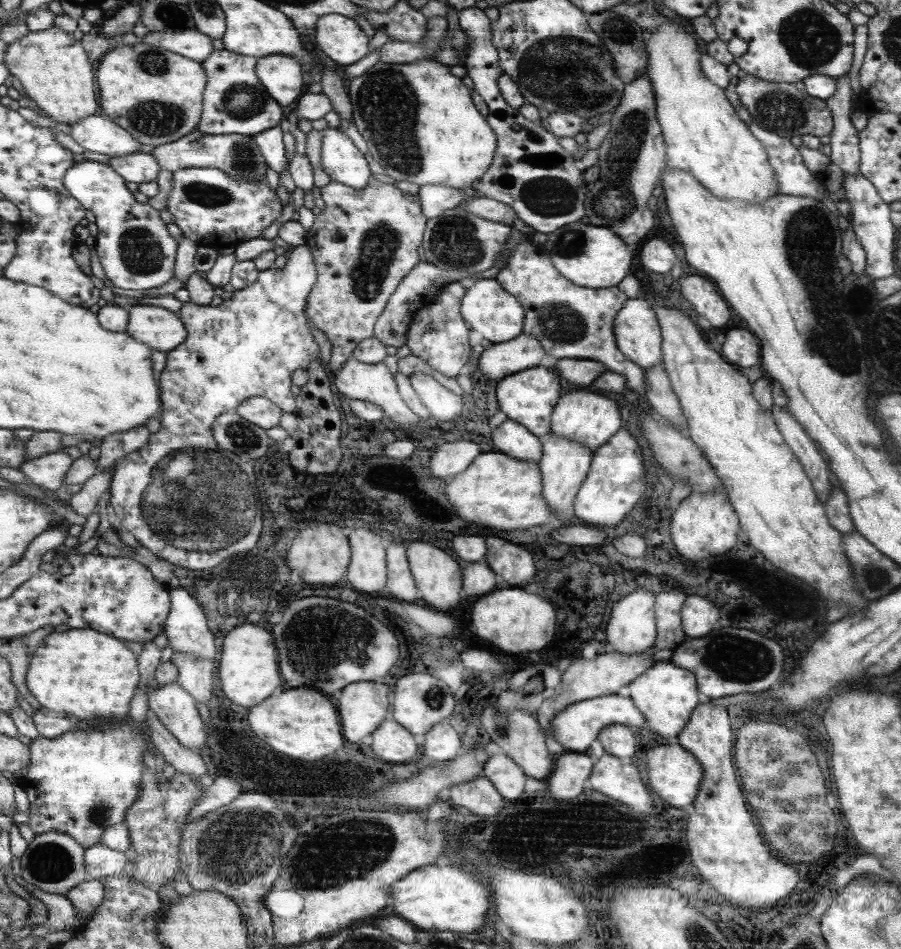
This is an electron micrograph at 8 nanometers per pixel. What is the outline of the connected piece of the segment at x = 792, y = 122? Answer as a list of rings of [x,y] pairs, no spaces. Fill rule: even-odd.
[[[742,74],[738,76],[734,91],[751,115],[751,122],[777,136],[787,139],[795,136],[801,137],[803,134],[822,137],[833,131],[833,113],[826,105],[826,101],[795,89],[792,83],[772,83],[756,76]]]

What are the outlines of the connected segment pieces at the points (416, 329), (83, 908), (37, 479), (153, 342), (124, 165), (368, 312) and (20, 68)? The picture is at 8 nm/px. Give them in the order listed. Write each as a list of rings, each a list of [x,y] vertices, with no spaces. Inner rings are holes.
[[[457,282],[443,286],[431,304],[415,312],[406,334],[405,344],[410,350],[409,354],[419,356],[430,368],[447,378],[459,378],[459,368],[469,358],[467,328],[461,320],[461,300],[465,294],[466,290]]]
[[[100,879],[82,882],[67,894],[69,900],[74,902],[82,916],[82,925],[87,924],[94,917],[94,914],[104,901],[105,895],[106,886],[104,881]]]
[[[59,451],[26,461],[19,469],[29,477],[29,481],[35,482],[37,487],[56,491],[63,488],[65,477],[73,463],[73,458],[67,452]]]
[[[129,304],[129,326],[125,333],[154,350],[171,352],[187,340],[181,315],[154,305]]]
[[[134,152],[127,156],[110,157],[108,164],[115,169],[126,181],[137,185],[153,182],[159,176],[160,162],[152,153]]]
[[[373,177],[365,190],[351,188],[332,180],[321,189],[321,195],[325,208],[315,216],[315,221],[308,230],[307,240],[318,265],[319,282],[309,296],[306,312],[314,326],[319,328],[333,345],[327,368],[334,370],[336,374],[353,356],[359,343],[375,334],[376,324],[386,310],[391,295],[419,263],[417,246],[421,244],[421,234],[423,228],[426,228],[426,217],[423,215],[418,195],[407,195],[392,184],[380,182]]]
[[[57,27],[43,32],[31,31],[7,48],[5,63],[11,75],[21,82],[29,98],[53,120],[70,126],[99,113],[95,68],[82,42],[73,34]]]

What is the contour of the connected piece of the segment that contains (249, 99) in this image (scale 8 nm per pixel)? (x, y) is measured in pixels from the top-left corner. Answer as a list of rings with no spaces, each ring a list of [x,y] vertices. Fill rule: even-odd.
[[[227,49],[214,50],[208,60],[203,62],[208,76],[204,94],[204,111],[198,129],[201,133],[241,134],[255,137],[267,129],[281,124],[285,117],[282,104],[271,96],[268,88],[259,80],[256,72],[259,59],[245,56]]]

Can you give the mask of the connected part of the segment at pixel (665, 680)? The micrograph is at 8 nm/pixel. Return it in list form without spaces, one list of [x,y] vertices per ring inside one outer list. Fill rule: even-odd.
[[[653,662],[652,666],[643,671],[637,679],[628,684],[630,699],[638,707],[638,711],[645,717],[645,726],[661,738],[671,738],[675,741],[683,727],[690,720],[695,707],[702,698],[698,694],[698,683],[694,673],[678,665]]]

